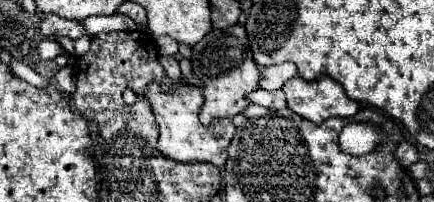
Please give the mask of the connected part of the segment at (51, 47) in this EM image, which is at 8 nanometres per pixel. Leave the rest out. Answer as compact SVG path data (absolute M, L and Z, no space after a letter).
M47 39L43 40L38 46L38 55L42 60L54 60L56 56L63 52L68 58L68 64L72 65L74 63L74 58L64 51L58 42Z

